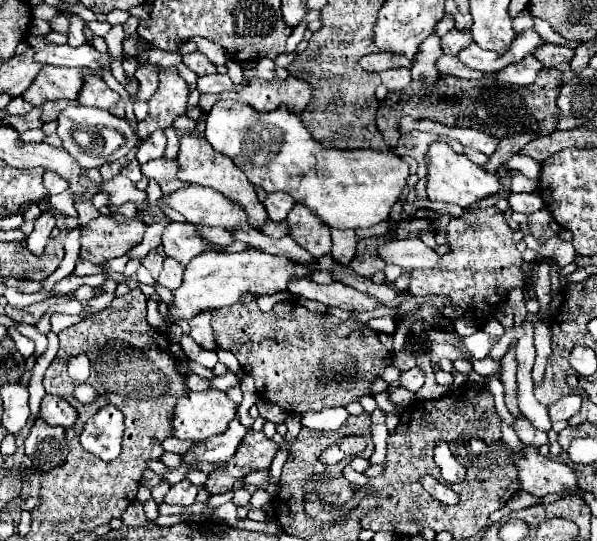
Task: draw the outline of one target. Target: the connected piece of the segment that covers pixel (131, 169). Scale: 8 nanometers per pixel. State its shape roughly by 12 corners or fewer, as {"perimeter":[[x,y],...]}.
{"perimeter":[[137,160],[121,170],[133,184],[143,178],[141,164]]}

